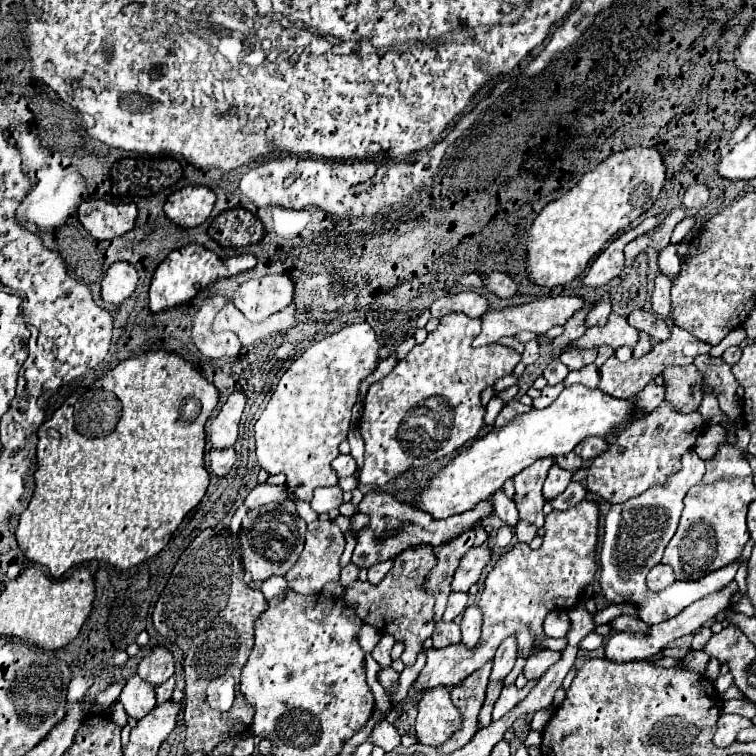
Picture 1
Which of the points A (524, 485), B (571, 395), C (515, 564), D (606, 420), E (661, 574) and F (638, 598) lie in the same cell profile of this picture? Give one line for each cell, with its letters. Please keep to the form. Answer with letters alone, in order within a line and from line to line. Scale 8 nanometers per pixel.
A
B D
C
E
F

